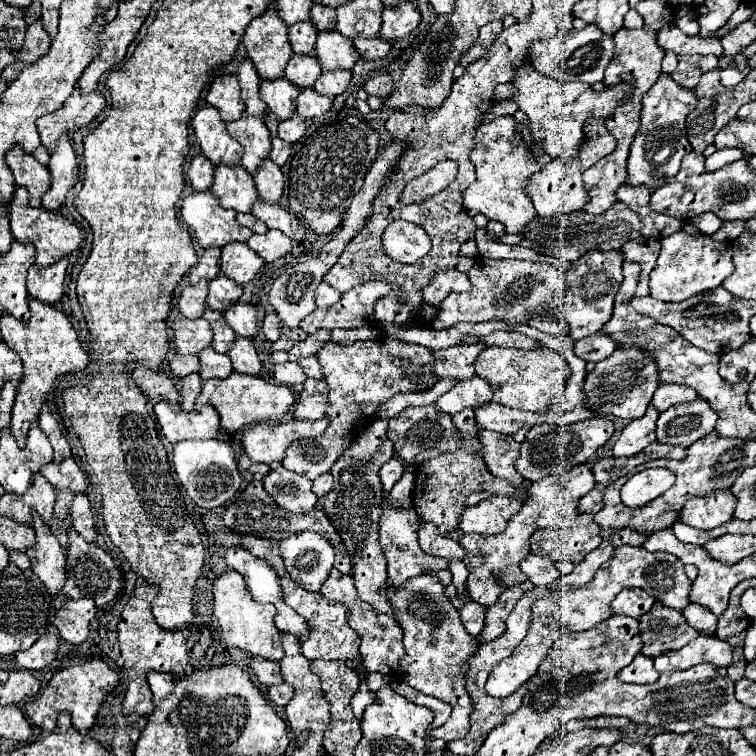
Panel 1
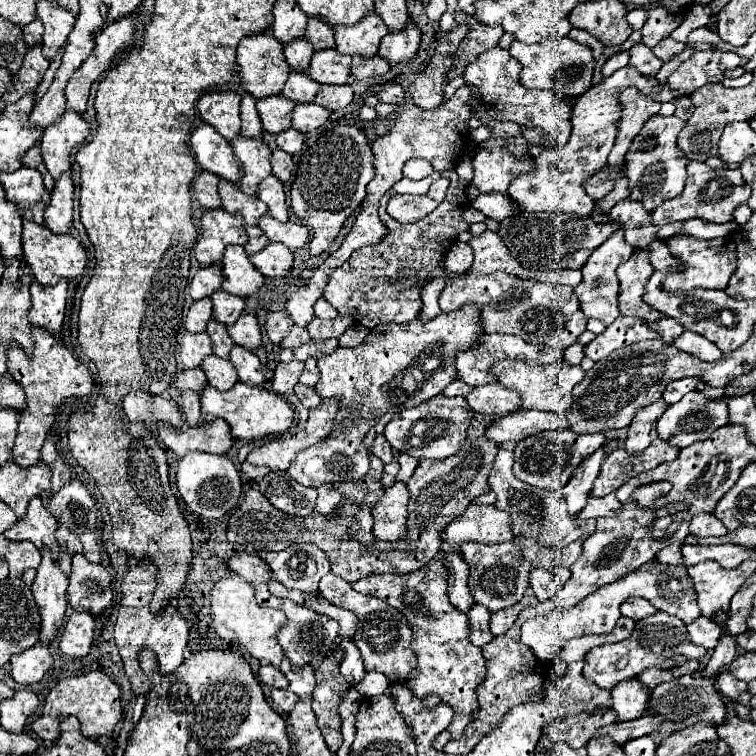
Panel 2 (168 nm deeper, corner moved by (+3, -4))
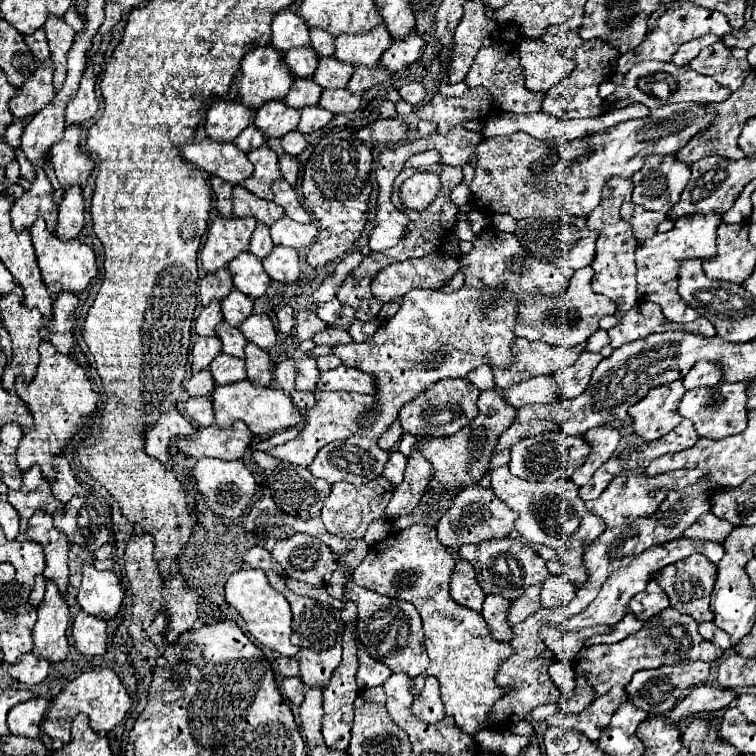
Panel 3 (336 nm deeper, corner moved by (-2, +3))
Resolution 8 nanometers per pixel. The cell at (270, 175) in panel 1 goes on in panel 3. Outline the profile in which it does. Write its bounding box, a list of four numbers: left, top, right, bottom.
[271,178,313,222]

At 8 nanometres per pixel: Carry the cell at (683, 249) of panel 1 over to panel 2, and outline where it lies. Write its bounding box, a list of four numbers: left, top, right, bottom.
[662,235,736,293]

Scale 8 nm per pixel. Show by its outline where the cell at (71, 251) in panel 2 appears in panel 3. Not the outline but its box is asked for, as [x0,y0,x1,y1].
[31,220,97,296]

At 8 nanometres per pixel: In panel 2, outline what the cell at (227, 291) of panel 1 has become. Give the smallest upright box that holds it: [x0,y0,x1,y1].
[212,289,244,325]

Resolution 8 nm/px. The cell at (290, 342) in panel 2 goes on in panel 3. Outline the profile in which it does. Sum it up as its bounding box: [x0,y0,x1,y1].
[295,310,327,340]

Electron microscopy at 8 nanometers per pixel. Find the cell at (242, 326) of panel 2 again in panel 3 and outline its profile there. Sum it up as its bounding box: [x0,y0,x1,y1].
[241,314,277,350]

